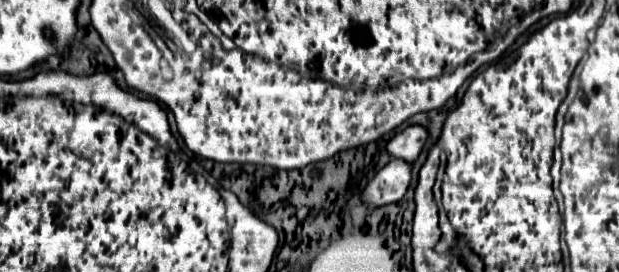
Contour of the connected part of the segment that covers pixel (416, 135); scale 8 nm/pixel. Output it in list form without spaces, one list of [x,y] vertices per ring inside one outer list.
[[[413,124],[413,126],[405,128],[403,132],[399,132],[397,136],[393,136],[387,142],[387,150],[395,158],[403,158],[407,162],[413,162],[421,154],[427,138],[429,138],[429,132],[423,126]]]

